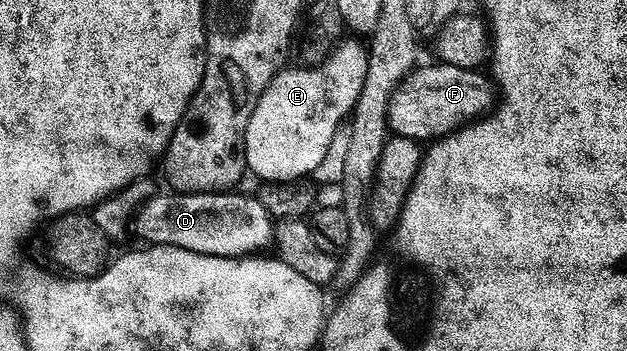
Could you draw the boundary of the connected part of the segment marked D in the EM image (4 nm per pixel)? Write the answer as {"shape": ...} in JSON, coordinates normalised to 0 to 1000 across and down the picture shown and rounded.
{"shape":[[[376,541],[309,553],[255,547],[225,584],[220,661],[255,707],[359,735],[400,726],[432,692],[437,632],[407,556],[380,550]]]}

